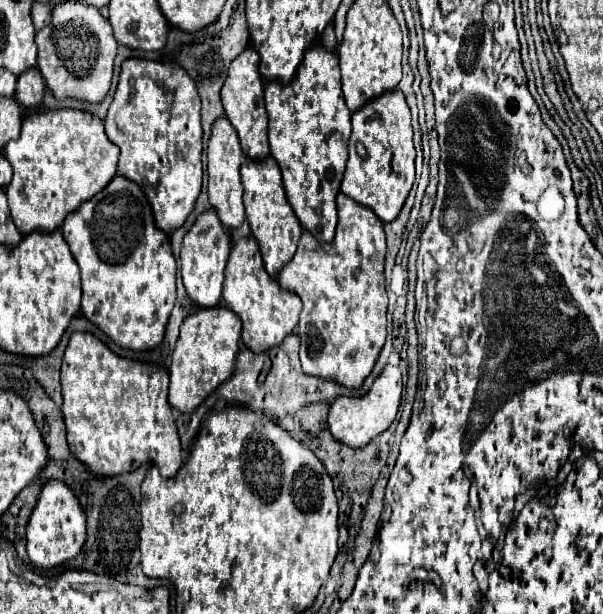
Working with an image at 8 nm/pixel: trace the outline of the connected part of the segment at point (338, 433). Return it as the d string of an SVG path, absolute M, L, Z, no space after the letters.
M387 364L383 368L383 372L375 378L373 386L369 388L369 392L365 396L359 396L359 398L339 396L331 404L327 424L329 424L333 438L337 438L339 442L343 442L351 448L363 448L365 444L369 444L375 436L379 436L381 432L385 432L393 424L399 404L401 404L401 396L403 396L401 370L399 370L399 366Z

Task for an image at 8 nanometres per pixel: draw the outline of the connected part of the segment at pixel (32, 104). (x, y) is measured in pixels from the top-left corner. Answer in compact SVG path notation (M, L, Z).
M29 68L27 72L23 72L17 78L15 98L25 108L37 108L43 100L43 92L45 92L45 80L43 80L39 68Z

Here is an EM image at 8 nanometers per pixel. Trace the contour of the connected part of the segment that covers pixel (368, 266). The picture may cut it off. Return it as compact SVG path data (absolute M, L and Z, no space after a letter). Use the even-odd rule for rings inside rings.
M343 192L337 194L337 210L339 224L333 242L321 244L321 240L305 230L295 256L281 268L277 280L303 300L303 312L297 326L303 372L335 380L347 388L359 388L373 370L385 344L385 232L383 222L369 208L357 204Z

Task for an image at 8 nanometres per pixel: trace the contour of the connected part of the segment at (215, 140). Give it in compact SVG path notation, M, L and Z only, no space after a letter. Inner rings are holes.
M221 116L219 120L215 120L215 124L211 128L209 144L207 144L207 174L209 174L207 190L209 190L209 202L217 210L225 228L237 228L245 220L245 208L243 208L243 200L241 200L243 186L239 180L239 166L241 166L243 158L245 158L245 154L241 150L233 124L225 116Z

